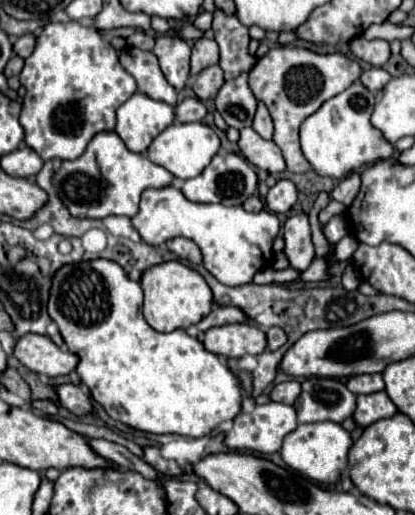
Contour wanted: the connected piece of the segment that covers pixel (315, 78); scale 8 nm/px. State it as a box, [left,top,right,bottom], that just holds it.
[249,45,361,173]

